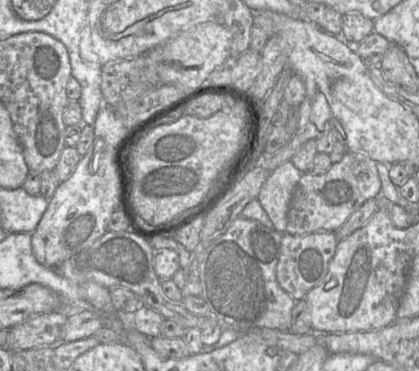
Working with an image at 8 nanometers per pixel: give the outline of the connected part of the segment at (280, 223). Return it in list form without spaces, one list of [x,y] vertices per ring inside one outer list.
[[[286,161],[270,173],[257,197],[275,230],[281,233],[285,233],[290,200],[301,175],[291,161]]]

